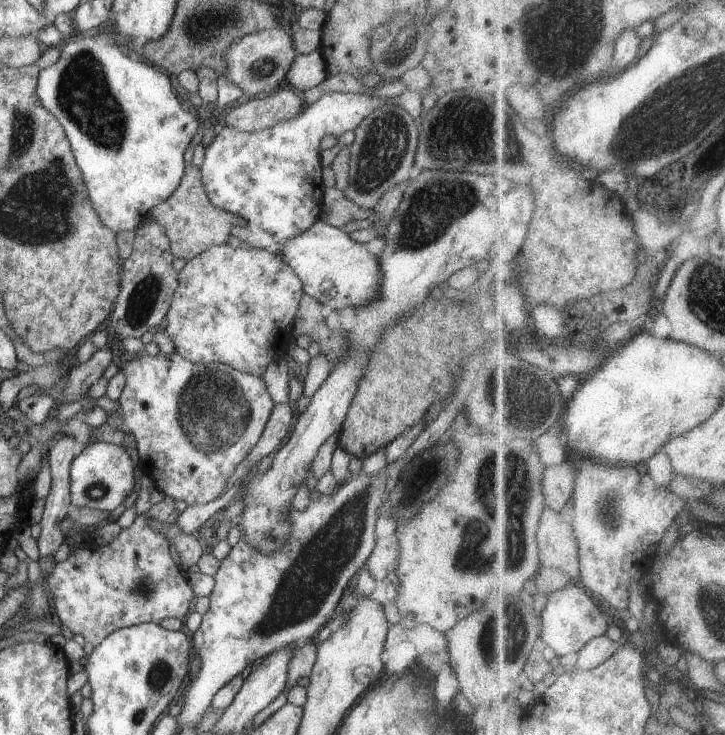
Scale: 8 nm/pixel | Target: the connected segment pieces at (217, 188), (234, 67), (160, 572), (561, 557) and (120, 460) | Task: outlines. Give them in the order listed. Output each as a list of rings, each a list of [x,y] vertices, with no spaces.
[[[330,92],[313,104],[305,105],[304,110],[296,114],[296,118],[284,118],[282,122],[276,122],[272,128],[266,130],[239,132],[232,126],[224,126],[214,137],[212,144],[206,147],[206,156],[199,170],[204,191],[212,205],[234,216],[240,216],[246,222],[246,226],[241,229],[233,228],[232,236],[246,246],[277,253],[284,242],[309,230],[319,220],[323,210],[325,186],[322,179],[320,142],[324,140],[324,136],[337,138],[346,131],[354,131],[366,116],[370,116],[376,108],[382,108],[386,102],[388,98],[375,97],[372,92],[362,95]]]
[[[281,27],[248,34],[232,44],[230,50],[226,52],[224,76],[230,84],[238,85],[246,96],[257,98],[281,88],[281,83],[285,81],[286,74],[297,54],[292,38]]]
[[[165,497],[160,504],[136,516],[132,525],[121,529],[112,542],[71,548],[68,558],[56,563],[46,587],[62,627],[66,626],[74,636],[80,634],[86,643],[96,647],[116,630],[141,623],[160,623],[168,618],[182,621],[192,610],[196,597],[170,554],[170,540],[150,526],[150,520],[177,523],[180,513],[174,508],[174,502],[175,499]]]
[[[546,508],[539,531],[541,563],[564,570],[573,581],[581,583],[581,547],[575,526],[564,517],[560,512]]]
[[[92,442],[79,449],[70,464],[71,505],[102,512],[111,512],[125,503],[134,490],[134,466],[129,452],[122,446]]]

